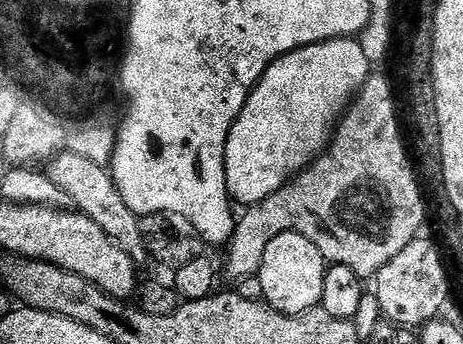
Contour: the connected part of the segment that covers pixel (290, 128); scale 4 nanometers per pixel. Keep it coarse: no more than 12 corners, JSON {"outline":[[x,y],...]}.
{"outline":[[353,38],[270,62],[225,145],[229,197],[324,154],[371,73]]}

